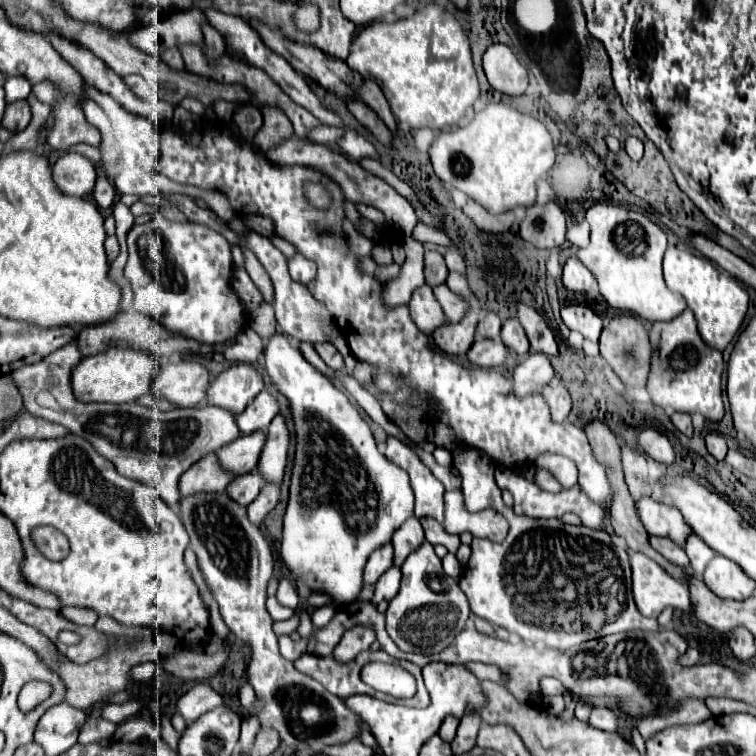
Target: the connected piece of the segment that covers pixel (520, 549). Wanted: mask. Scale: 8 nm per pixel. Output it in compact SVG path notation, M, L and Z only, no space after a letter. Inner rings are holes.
M458 446L454 450L454 466L462 474L466 508L470 512L494 508L510 522L510 534L504 542L494 544L490 540L474 538L470 544L472 556L460 576L460 588L468 596L470 608L478 618L506 628L508 632L516 632L524 640L544 642L550 648L570 646L566 636L570 626L576 626L574 630L580 632L580 642L616 632L658 630L654 618L644 618L638 612L632 600L628 554L620 546L614 550L608 532L586 526L568 526L556 518L540 520L514 514L514 510L502 502L500 488L494 482L494 462L484 452L478 452L478 448ZM566 586L578 588L578 600L568 602L570 594L566 600L552 598L552 588Z

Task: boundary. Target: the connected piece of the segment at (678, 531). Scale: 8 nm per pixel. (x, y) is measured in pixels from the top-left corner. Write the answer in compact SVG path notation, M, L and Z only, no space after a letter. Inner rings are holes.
M642 498L640 502L636 502L636 508L650 536L666 536L676 544L684 546L686 536L692 534L684 516L674 506L668 506L654 498Z

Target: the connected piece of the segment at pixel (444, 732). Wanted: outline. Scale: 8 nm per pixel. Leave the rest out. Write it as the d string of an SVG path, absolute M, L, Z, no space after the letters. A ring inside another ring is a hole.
M450 716L450 718L446 718L446 720L444 720L444 724L440 726L438 736L440 736L442 740L446 740L446 742L452 742L452 740L454 740L454 736L456 736L456 728L458 728L458 720Z

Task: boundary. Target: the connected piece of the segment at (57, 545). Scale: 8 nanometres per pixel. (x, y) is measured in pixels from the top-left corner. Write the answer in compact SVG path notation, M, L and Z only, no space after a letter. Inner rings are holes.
M50 526L34 528L32 540L34 540L36 548L44 556L48 556L48 560L62 560L68 554L68 540L56 528L50 528Z

